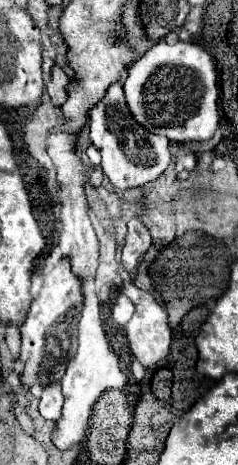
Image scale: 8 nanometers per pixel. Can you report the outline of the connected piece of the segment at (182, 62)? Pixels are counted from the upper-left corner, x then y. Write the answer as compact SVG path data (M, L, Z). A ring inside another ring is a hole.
M156 42L128 68L124 94L134 118L150 132L164 134L170 140L210 140L218 128L216 66L196 42Z

